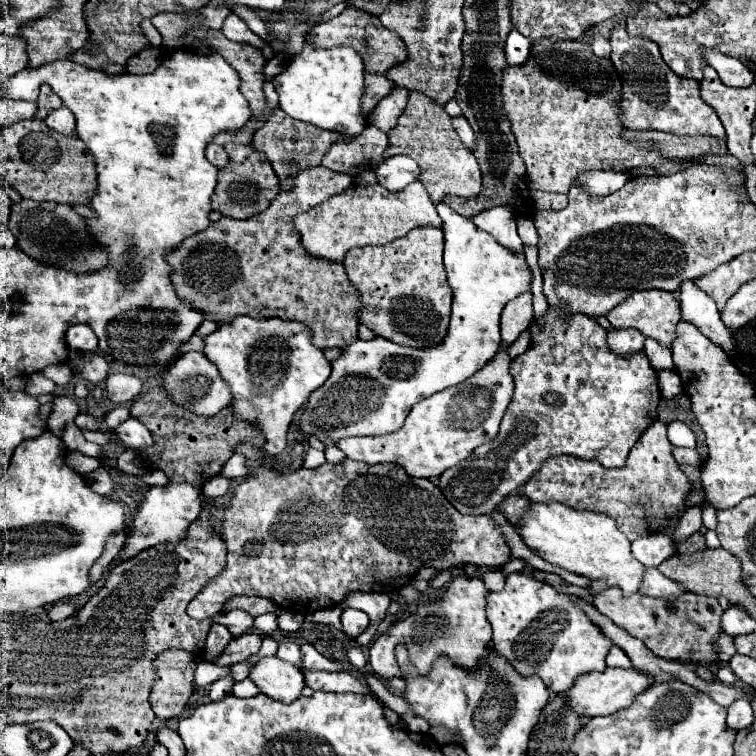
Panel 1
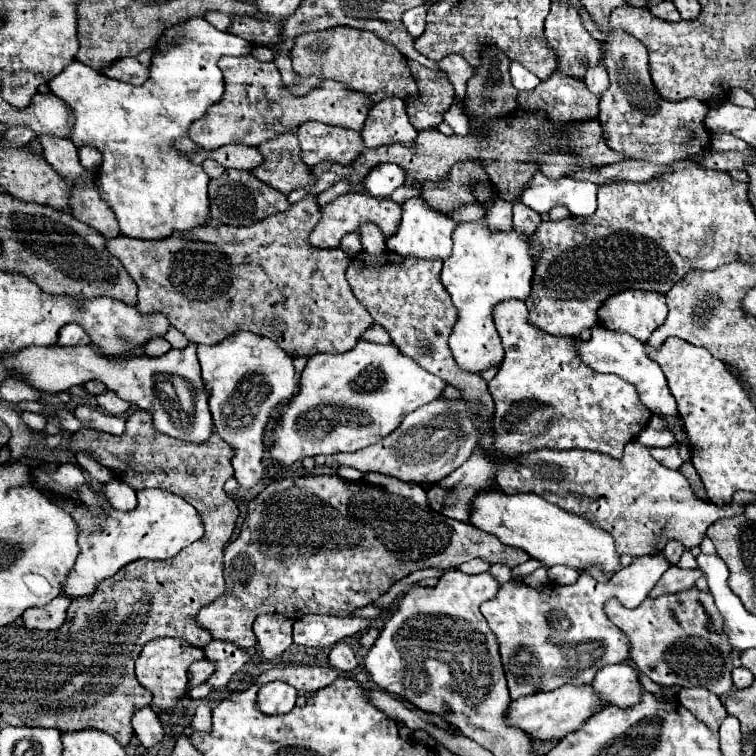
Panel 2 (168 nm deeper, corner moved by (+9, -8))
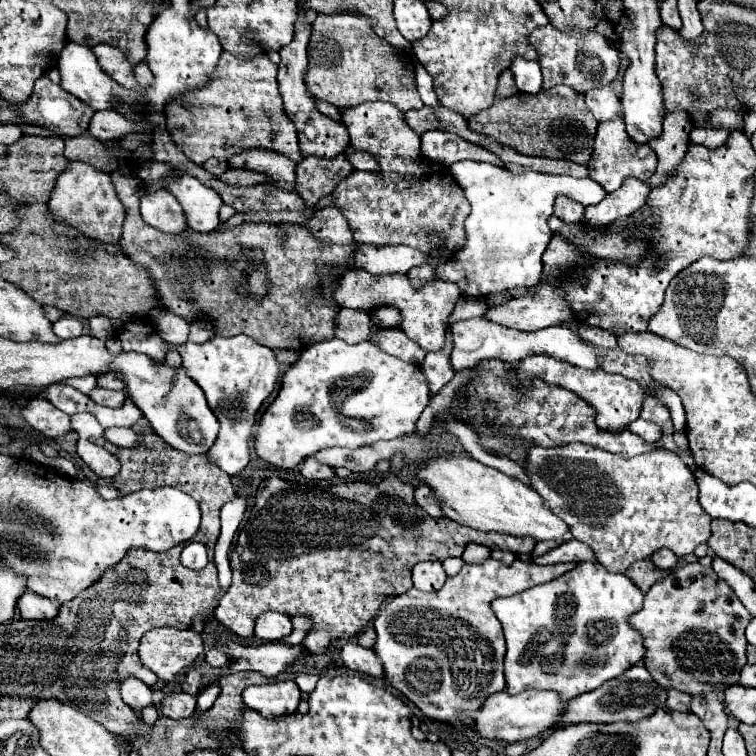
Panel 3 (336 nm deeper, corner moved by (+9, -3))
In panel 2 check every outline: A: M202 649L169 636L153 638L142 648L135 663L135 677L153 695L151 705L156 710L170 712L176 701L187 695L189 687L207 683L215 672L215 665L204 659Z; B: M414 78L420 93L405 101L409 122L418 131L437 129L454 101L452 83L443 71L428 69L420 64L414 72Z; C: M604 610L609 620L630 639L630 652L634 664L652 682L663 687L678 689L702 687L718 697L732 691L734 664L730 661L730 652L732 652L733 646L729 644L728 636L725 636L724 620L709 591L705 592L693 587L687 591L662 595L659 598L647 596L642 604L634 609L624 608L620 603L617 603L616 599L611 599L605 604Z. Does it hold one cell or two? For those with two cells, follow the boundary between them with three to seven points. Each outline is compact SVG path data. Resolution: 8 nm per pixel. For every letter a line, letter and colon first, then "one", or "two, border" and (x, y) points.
A: two, border (203, 659), (200, 658), (193, 662), (187, 669), (186, 677), (189, 686)
B: one
C: one

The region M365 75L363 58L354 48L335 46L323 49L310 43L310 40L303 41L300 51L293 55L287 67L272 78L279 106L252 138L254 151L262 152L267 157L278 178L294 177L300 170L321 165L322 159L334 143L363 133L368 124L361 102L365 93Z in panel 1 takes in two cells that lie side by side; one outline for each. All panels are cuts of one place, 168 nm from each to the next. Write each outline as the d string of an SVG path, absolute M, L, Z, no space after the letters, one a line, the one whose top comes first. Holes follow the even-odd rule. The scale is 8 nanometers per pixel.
M306 39L300 51L272 81L278 94L278 108L285 114L321 130L340 132L348 138L359 136L368 124L361 102L365 93L365 75L363 58L354 48L335 46L323 49Z
M276 108L266 124L255 132L252 146L254 151L262 152L267 157L277 177L284 179L287 176L296 176L300 170L321 165L331 146L345 139L346 135L340 135L340 132L321 130L309 123L291 118L281 108Z

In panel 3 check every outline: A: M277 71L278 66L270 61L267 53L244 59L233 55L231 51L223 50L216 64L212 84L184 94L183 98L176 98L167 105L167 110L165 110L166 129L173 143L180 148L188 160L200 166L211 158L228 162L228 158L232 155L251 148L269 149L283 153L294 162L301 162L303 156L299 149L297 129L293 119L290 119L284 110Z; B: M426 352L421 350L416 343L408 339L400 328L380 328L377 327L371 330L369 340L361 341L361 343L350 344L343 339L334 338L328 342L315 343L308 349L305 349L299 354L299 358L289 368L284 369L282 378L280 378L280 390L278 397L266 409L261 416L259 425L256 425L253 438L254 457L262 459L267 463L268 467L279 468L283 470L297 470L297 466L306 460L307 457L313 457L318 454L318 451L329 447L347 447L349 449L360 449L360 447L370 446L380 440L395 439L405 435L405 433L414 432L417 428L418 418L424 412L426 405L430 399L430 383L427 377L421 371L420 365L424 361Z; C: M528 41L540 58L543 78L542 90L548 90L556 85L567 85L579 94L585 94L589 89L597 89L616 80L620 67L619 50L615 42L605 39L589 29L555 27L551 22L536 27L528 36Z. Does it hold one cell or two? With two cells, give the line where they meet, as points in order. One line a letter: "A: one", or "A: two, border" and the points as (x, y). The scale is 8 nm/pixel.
A: one
B: two, border (368, 340), (389, 354), (419, 366)
C: one

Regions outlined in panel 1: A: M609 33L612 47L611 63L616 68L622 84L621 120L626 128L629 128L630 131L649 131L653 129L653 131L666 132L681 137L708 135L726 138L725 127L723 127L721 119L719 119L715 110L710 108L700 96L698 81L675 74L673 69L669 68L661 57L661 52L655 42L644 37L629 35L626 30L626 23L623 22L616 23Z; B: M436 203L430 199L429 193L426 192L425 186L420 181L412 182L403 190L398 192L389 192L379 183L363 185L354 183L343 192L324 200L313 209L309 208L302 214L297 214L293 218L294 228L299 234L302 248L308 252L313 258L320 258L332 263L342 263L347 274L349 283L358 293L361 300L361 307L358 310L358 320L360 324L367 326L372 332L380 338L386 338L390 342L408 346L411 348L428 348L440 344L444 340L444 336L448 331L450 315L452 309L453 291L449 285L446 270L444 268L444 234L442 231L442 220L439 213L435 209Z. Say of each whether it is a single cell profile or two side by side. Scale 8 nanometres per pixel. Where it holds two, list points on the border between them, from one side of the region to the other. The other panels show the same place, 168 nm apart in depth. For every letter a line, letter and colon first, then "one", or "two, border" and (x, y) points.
A: one
B: two, border (440, 226), (414, 227), (383, 245), (352, 247), (344, 255), (342, 263)

